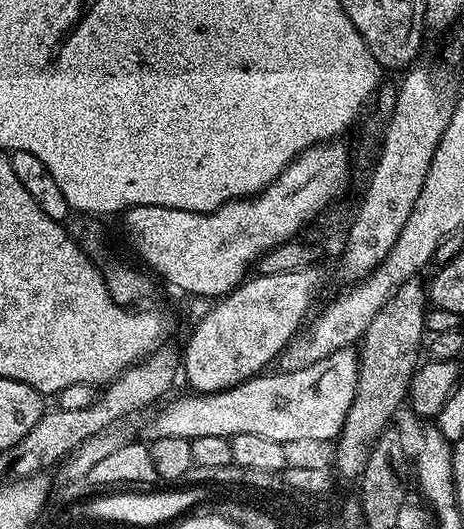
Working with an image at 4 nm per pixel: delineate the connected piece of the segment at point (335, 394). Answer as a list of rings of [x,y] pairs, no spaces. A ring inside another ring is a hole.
[[[344,347],[304,369],[275,370],[274,375],[259,373],[226,391],[189,393],[182,399],[167,402],[163,411],[155,410],[154,420],[146,431],[151,440],[164,437],[230,439],[240,433],[256,433],[277,443],[307,439],[315,443],[334,441],[342,431],[348,409],[352,409],[352,397],[356,397],[359,360],[351,348]]]

